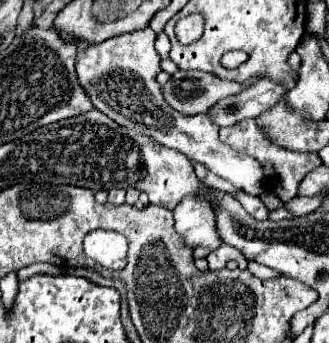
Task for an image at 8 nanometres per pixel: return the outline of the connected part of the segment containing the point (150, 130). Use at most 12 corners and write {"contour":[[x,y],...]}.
{"contour":[[155,32],[89,46],[75,64],[93,108],[259,196],[259,160],[209,114],[163,102]]}

